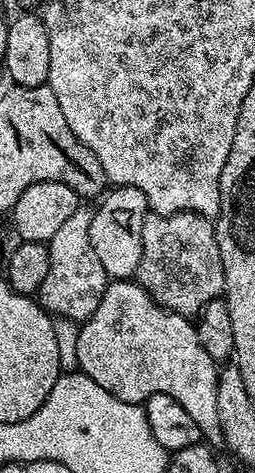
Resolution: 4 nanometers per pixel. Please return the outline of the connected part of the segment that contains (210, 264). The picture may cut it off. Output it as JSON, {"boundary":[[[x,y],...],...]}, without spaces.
{"boundary":[[[148,211],[147,217],[145,218],[145,226],[141,229],[141,262],[139,263],[139,269],[135,272],[134,279],[161,307],[188,318],[198,317],[203,308],[209,306],[209,302],[220,299],[220,297],[224,295],[225,270],[221,266],[221,250],[217,250],[217,234],[215,233],[215,225],[212,217],[202,216],[196,212],[178,212],[177,214],[169,214],[166,216],[165,214]]]}

